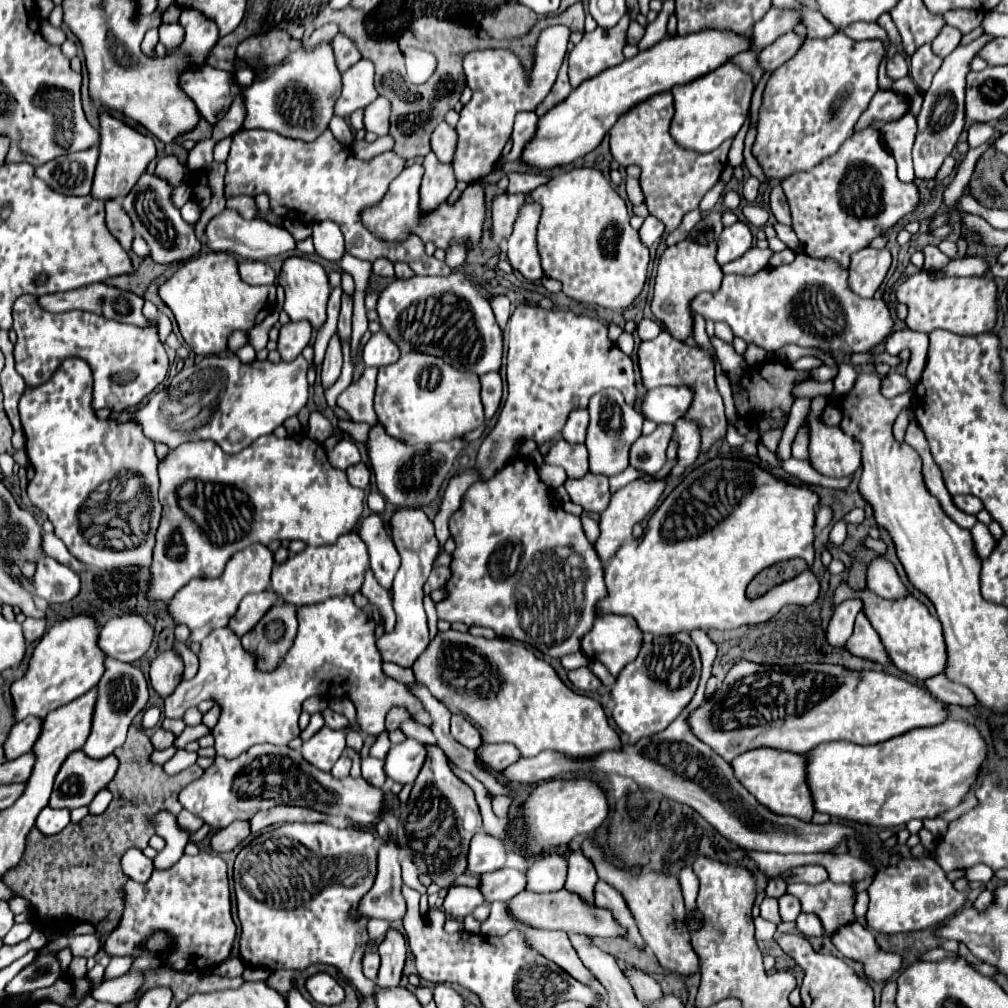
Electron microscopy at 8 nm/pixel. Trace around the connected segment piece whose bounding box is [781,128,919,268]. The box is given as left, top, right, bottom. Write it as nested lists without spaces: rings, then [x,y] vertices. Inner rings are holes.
[[[875,128],[851,134],[837,154],[825,158],[813,170],[787,176],[781,180],[781,188],[791,208],[793,230],[803,242],[805,254],[813,258],[835,258],[845,268],[853,252],[865,248],[919,204],[917,184],[897,178],[895,158],[881,146],[881,132]]]

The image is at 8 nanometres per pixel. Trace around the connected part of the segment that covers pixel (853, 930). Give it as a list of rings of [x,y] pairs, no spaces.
[[[853,922],[849,926],[843,926],[843,930],[837,930],[831,942],[845,958],[863,964],[863,972],[869,980],[887,982],[893,974],[901,970],[901,954],[883,950],[875,942],[871,930],[861,926],[859,922]]]

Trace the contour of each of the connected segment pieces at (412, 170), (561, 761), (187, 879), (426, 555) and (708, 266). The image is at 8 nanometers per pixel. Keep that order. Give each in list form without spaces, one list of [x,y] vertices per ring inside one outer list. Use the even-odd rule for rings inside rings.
[[[419,162],[407,166],[389,184],[389,190],[383,196],[381,202],[361,210],[363,226],[371,234],[375,234],[379,240],[387,240],[387,242],[403,242],[405,238],[415,234],[415,236],[421,238],[423,244],[427,244],[431,240],[441,250],[449,250],[453,240],[465,242],[467,248],[479,244],[483,228],[485,228],[485,218],[487,218],[487,204],[485,204],[485,186],[487,184],[485,182],[475,182],[473,186],[469,184],[463,190],[463,196],[455,204],[447,204],[445,202],[443,206],[437,206],[431,212],[423,212],[421,206],[419,206],[421,176],[423,176],[423,166]]]
[[[703,630],[691,632],[693,642],[697,644],[701,652],[701,677],[695,698],[691,704],[679,714],[679,718],[669,724],[661,734],[653,734],[653,738],[643,738],[641,742],[633,746],[623,746],[621,750],[607,750],[599,754],[597,758],[573,762],[571,758],[561,758],[561,754],[549,754],[549,750],[533,756],[533,758],[521,758],[501,770],[501,778],[505,784],[509,782],[525,782],[525,784],[537,784],[543,780],[551,780],[563,772],[603,772],[603,774],[621,774],[633,778],[641,788],[659,792],[665,798],[677,800],[681,804],[691,806],[697,810],[721,836],[735,842],[741,848],[747,850],[765,850],[765,852],[779,852],[779,854],[815,854],[815,852],[827,852],[835,848],[843,838],[851,838],[853,830],[843,824],[813,824],[813,822],[801,822],[797,818],[785,818],[779,814],[773,814],[765,810],[755,798],[737,782],[737,778],[731,772],[729,762],[723,758],[717,758],[709,746],[705,746],[699,738],[693,736],[689,726],[685,726],[685,714],[693,710],[693,706],[699,706],[704,700],[706,683],[711,676],[713,660],[717,656],[717,644],[709,638]]]
[[[199,852],[197,856],[183,856],[167,870],[153,870],[145,884],[127,880],[121,892],[125,900],[123,916],[117,928],[107,936],[103,950],[109,956],[131,956],[133,966],[119,978],[103,980],[91,992],[99,1002],[119,1006],[135,1000],[145,982],[145,972],[155,972],[159,968],[201,972],[211,970],[229,958],[235,940],[235,923],[231,914],[227,864],[217,854]],[[157,932],[169,934],[167,948],[145,948],[145,940]]]
[[[397,508],[389,520],[391,538],[401,556],[401,566],[393,582],[393,610],[397,614],[395,630],[377,640],[377,650],[385,662],[395,662],[399,666],[413,666],[417,656],[429,644],[427,616],[423,610],[423,584],[431,572],[431,564],[439,552],[439,544],[433,532],[433,522],[421,508]]]
[[[709,212],[701,218],[701,222],[689,232],[689,238],[683,242],[669,246],[661,258],[655,278],[655,290],[651,300],[651,312],[673,338],[687,340],[693,336],[693,312],[689,308],[689,302],[705,290],[717,290],[723,280],[723,272],[719,264],[715,262],[715,250],[717,250],[717,234],[721,234],[721,212]],[[707,216],[707,218],[705,218]]]

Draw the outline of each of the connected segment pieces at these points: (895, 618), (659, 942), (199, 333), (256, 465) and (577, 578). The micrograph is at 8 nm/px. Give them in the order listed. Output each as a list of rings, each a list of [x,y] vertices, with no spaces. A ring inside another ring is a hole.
[[[841,582],[833,594],[833,608],[839,606],[847,598],[857,598],[863,602],[863,614],[869,618],[869,622],[881,636],[883,646],[887,646],[887,652],[889,652],[893,664],[901,672],[905,672],[917,680],[925,680],[925,678],[931,678],[931,676],[943,672],[947,654],[945,654],[941,624],[937,618],[933,618],[929,614],[927,606],[923,602],[919,602],[913,594],[907,594],[905,598],[897,598],[897,600],[887,600],[887,598],[875,596],[869,590],[853,590],[847,582]]]
[[[587,838],[581,844],[581,848],[583,848],[585,856],[589,856],[593,860],[599,880],[609,882],[623,894],[633,918],[637,920],[639,932],[641,932],[647,948],[657,956],[661,968],[669,970],[669,972],[677,972],[677,974],[695,974],[699,970],[699,956],[695,954],[695,950],[691,946],[691,932],[685,926],[687,910],[683,904],[679,880],[673,876],[663,876],[663,874],[655,874],[655,872],[643,872],[643,874],[635,876],[629,870],[611,866],[609,862],[605,862],[603,852],[593,844],[591,838]]]
[[[209,252],[191,258],[159,288],[159,296],[175,314],[183,340],[201,356],[227,352],[227,340],[235,330],[249,330],[249,326],[255,326],[274,311],[276,292],[275,284],[249,286],[241,282],[235,258],[225,252]]]
[[[273,434],[261,436],[235,456],[225,454],[215,442],[187,442],[177,450],[169,450],[167,458],[159,464],[159,478],[163,518],[157,530],[151,578],[145,590],[149,602],[173,598],[173,594],[193,578],[219,578],[227,560],[255,542],[301,540],[307,546],[333,544],[339,536],[357,528],[365,502],[365,492],[351,486],[343,470],[331,468],[323,446],[305,434],[287,438],[275,438]]]
[[[515,458],[495,478],[471,484],[459,510],[449,518],[449,534],[455,540],[455,552],[449,564],[451,578],[443,586],[447,596],[437,602],[439,620],[485,626],[499,638],[527,642],[553,658],[563,658],[563,654],[575,654],[579,650],[581,638],[593,628],[595,604],[607,594],[603,568],[593,544],[583,534],[581,520],[561,508],[551,490],[539,480],[533,462]],[[537,556],[541,556],[539,560],[545,556],[545,562],[533,564]],[[565,556],[575,556],[577,560],[563,562]]]

